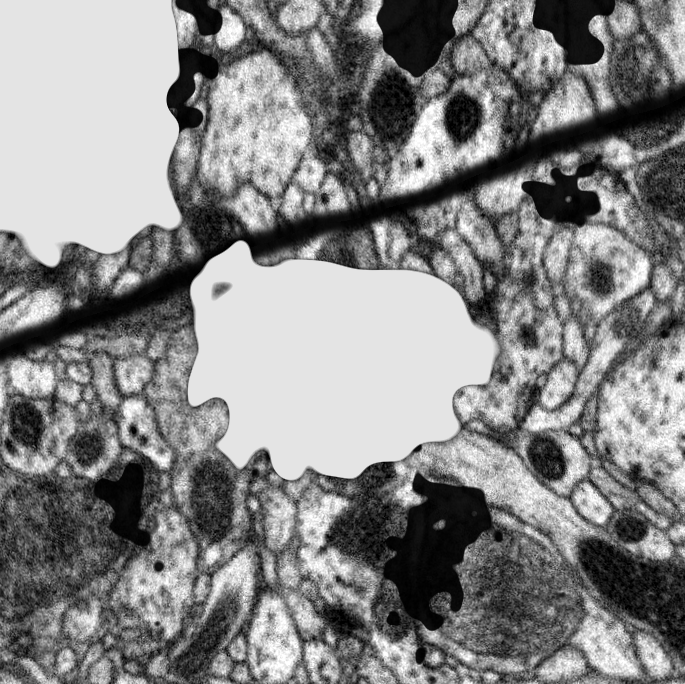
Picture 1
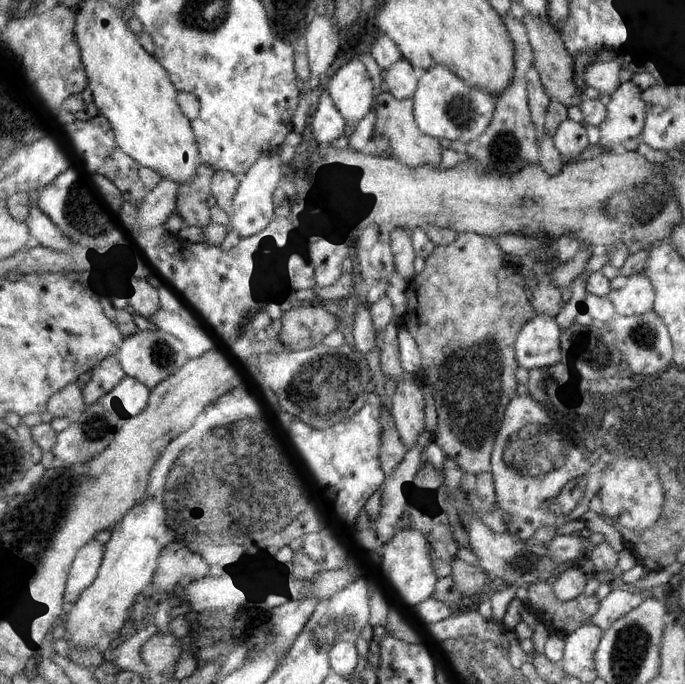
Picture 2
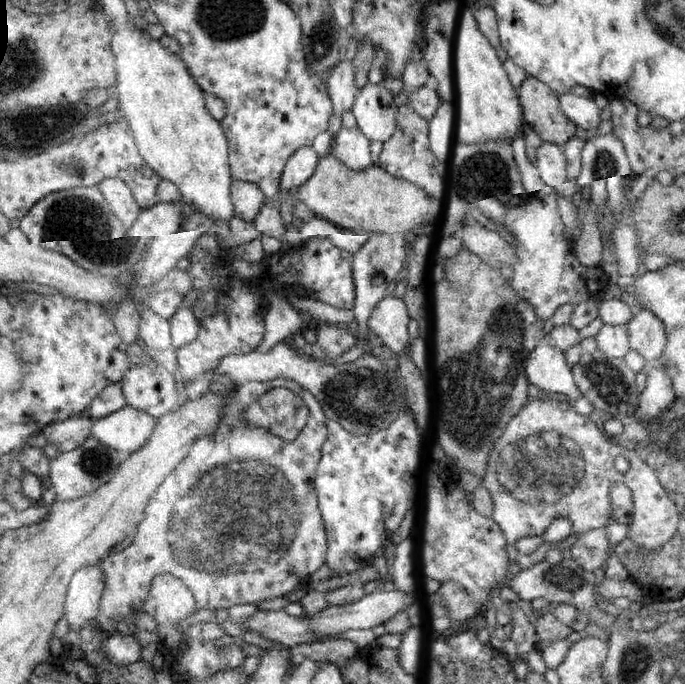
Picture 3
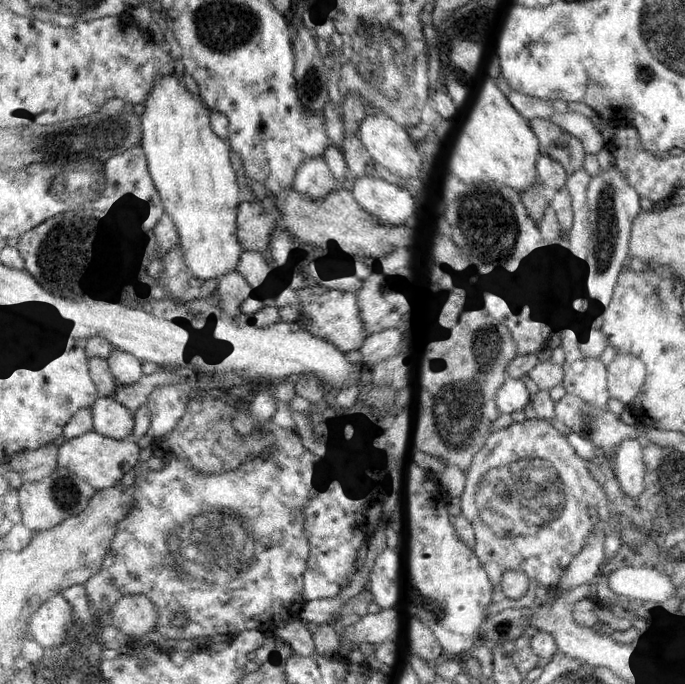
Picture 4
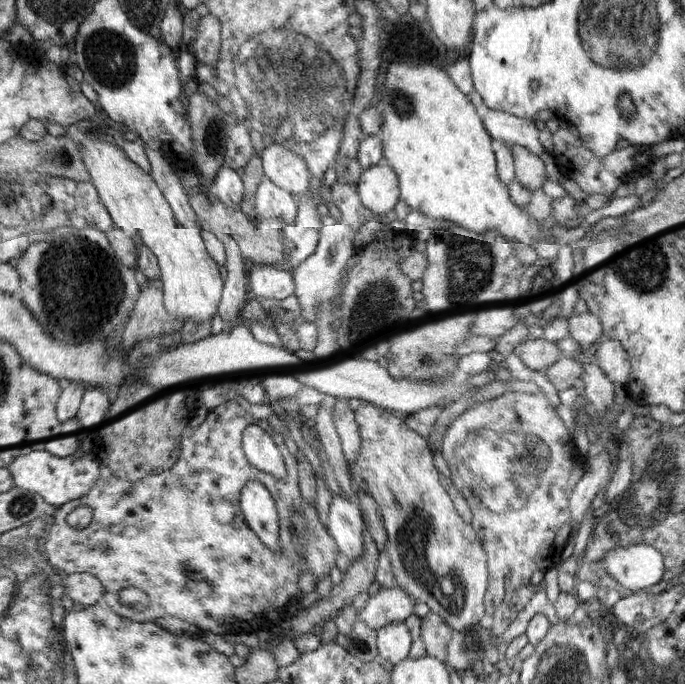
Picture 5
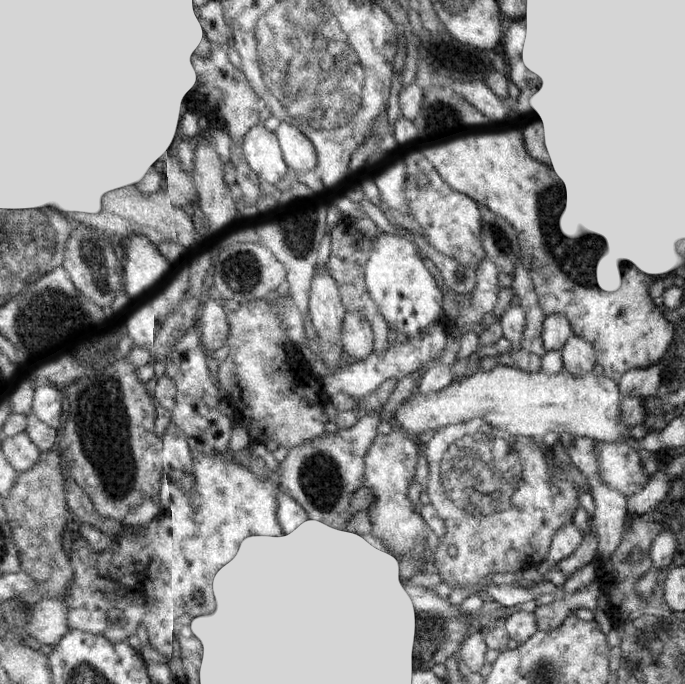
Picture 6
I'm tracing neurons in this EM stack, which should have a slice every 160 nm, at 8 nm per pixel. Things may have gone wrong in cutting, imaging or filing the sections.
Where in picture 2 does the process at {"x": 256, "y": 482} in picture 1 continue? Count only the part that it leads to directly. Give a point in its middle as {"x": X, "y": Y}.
{"x": 408, "y": 410}

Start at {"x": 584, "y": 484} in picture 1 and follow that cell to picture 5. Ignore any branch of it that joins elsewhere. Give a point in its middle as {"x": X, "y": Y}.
{"x": 66, "y": 479}

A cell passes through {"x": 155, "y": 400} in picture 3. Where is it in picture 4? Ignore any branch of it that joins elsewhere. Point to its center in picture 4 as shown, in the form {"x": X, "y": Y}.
{"x": 113, "y": 419}

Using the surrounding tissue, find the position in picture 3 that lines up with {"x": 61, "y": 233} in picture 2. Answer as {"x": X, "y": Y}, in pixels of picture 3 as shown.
{"x": 74, "y": 250}

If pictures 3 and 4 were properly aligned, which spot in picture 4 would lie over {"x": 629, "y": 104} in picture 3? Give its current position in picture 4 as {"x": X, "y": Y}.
{"x": 636, "y": 123}

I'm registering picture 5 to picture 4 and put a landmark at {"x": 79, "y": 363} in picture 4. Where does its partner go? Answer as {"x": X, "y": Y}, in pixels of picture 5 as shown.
{"x": 59, "y": 406}

